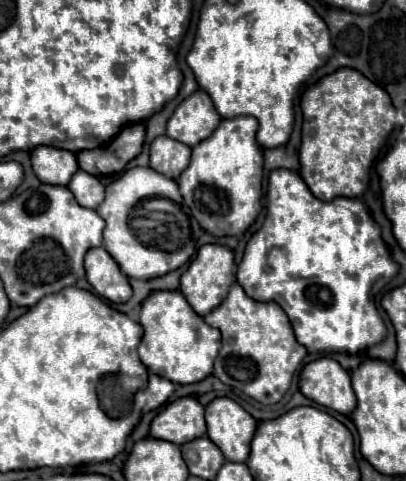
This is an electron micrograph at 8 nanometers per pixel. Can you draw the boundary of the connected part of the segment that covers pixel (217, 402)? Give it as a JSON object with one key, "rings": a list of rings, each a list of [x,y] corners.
{"rings":[[[217,397],[205,407],[207,437],[223,451],[225,459],[243,463],[249,455],[249,443],[257,421],[233,399]]]}

